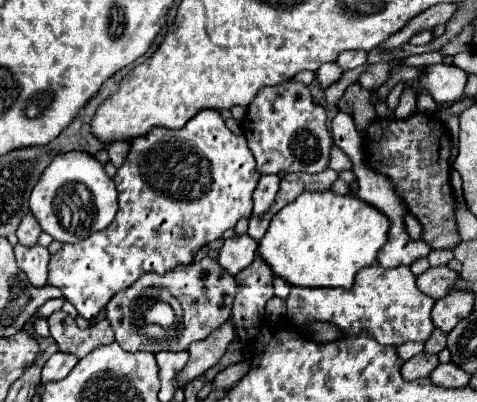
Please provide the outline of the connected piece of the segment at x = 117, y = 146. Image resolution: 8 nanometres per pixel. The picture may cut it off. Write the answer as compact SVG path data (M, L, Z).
M115 142L107 148L107 152L109 152L109 158L111 158L113 166L119 168L125 162L127 154L129 154L129 142Z

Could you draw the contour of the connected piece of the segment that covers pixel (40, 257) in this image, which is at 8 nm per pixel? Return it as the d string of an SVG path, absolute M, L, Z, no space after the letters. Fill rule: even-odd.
M21 244L15 246L15 260L35 288L41 288L47 284L49 258L51 258L51 254L47 252L47 248L39 246L39 244L31 246L31 248L25 248Z

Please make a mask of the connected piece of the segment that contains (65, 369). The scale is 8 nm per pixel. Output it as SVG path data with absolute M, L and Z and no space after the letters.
M57 352L53 354L47 364L43 366L43 372L41 372L41 384L49 384L49 382L57 382L57 380L63 380L69 376L69 372L75 368L77 360L75 356L69 356L65 352Z

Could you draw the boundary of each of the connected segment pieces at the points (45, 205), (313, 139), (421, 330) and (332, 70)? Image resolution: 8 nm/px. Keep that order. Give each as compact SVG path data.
M65 152L47 166L31 192L29 206L43 232L53 236L53 240L75 244L113 222L117 214L117 190L99 160L85 152Z
M289 80L277 86L261 88L253 102L247 106L243 134L247 138L249 150L255 156L259 174L317 174L323 172L329 164L333 138L327 128L327 110L311 102L311 92L301 82Z
M379 264L367 266L357 272L351 290L341 288L291 288L287 298L287 316L293 322L333 322L347 336L357 336L367 330L379 344L399 346L403 342L427 342L431 330L431 308L435 298L423 294L415 286L415 276L409 266L397 266L391 270Z
M331 62L331 64L323 64L323 68L319 68L315 74L317 74L317 80L319 80L321 88L325 90L325 88L329 88L333 82L337 82L341 78L343 70L335 62Z

